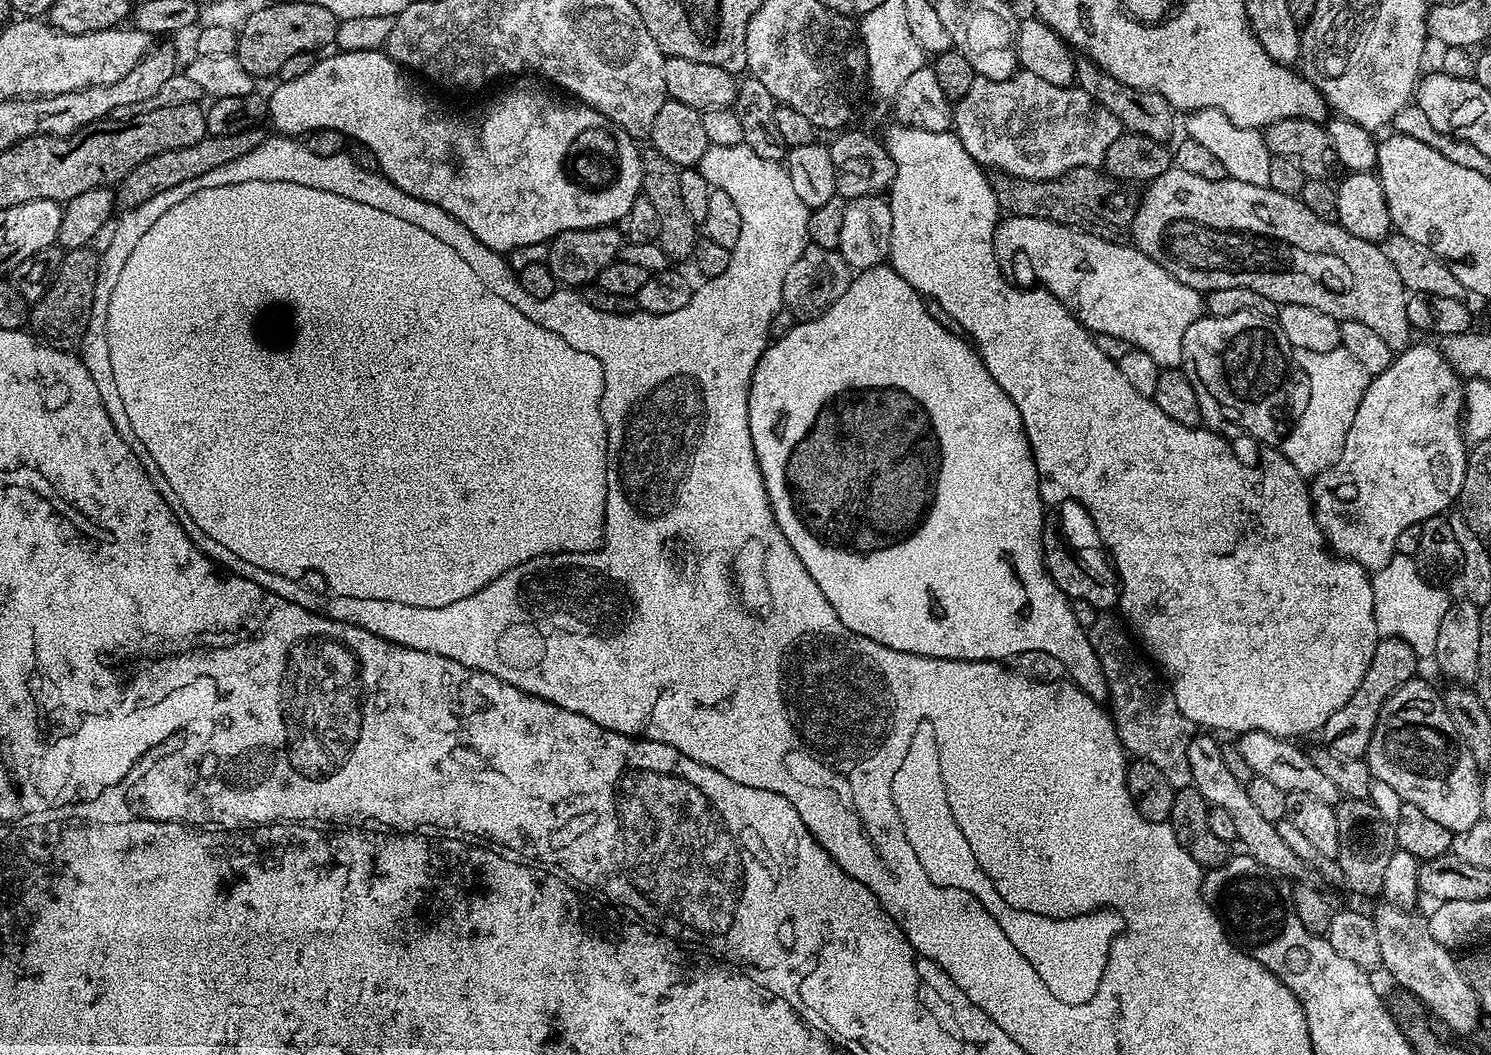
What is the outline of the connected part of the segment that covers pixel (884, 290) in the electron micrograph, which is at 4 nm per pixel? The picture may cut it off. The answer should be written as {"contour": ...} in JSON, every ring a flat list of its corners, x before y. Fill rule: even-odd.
{"contour":[[887,263,879,264,873,268,857,271,853,275,846,294,842,294,842,298,838,298,838,302,834,302,821,316,816,316,813,320,799,321,785,336,775,337,764,349,762,358,752,375,752,385,748,387,748,421,750,422,748,439,754,442,754,454,758,458,758,466,762,470,762,478,774,518,778,522,782,534,786,534,790,546,794,546,794,554,798,554,802,566,806,566,810,578,814,578,814,582,818,582,822,594,826,594,826,602,830,602,834,614,838,614,838,618,842,618,842,626,846,626,854,634,870,638,882,646,890,646,890,650,902,650,906,654,922,654,930,658,946,658,947,660,1008,662,1018,654,1026,654,1030,650,1042,650,1042,654,1050,654,1053,658,1058,658,1058,662,1062,662,1067,679,1079,686,1087,696,1097,702,1107,701,1108,683,1106,674,1102,674,1102,662,1098,662,1098,654,1094,654,1094,646,1090,646,1090,638,1086,629,1078,626,1078,622,1074,622,1074,614,1068,597,1062,590,1058,590,1058,586,1050,578,1048,568,1044,565,1042,530,1046,519,1046,513,1044,513,1046,504,1040,499,1040,475,1036,472,1032,447,1028,444,1026,430,1022,426,1022,418,1018,414,1018,406,1014,406,1014,402,1006,394,1006,390,1002,390,1002,386,998,386,998,382,994,382,994,378,990,378,990,370,986,370,975,347,963,335,953,331,943,319,935,320,928,313,928,308,924,304,927,304,925,297,916,292,914,286,910,286,910,282,906,282,906,278,898,275]]}

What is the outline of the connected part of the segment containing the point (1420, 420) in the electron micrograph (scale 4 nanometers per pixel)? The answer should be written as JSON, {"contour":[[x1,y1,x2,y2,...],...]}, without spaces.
{"contour":[[1413,343,1393,359,1389,368,1369,379,1358,414,1354,414,1354,422,1350,422,1342,458,1310,480,1312,512,1335,555,1362,565,1369,573,1376,573,1397,554,1398,534,1402,534,1406,526,1421,525,1431,516,1447,513,1447,508,1459,501,1469,453,1462,431,1464,411,1462,377,1448,365,1439,347]]}

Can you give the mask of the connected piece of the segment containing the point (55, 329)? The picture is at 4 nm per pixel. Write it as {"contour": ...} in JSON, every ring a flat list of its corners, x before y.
{"contour":[[92,246,67,249,46,294,38,303,31,305,31,331,51,348,72,352,79,349,86,334,86,326,90,322,94,306,94,286,100,273,100,257,97,249,94,249]]}

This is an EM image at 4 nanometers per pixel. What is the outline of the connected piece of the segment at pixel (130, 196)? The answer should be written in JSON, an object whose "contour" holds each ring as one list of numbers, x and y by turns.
{"contour":[[259,127,230,136,206,135,202,138,202,142,194,142,194,146,182,146,182,150,166,150,166,154,154,154,154,158,134,166,134,170,130,170,130,174,126,174,126,178,120,181,114,192,117,205,130,209,146,202,146,198,154,198,154,194,162,190,170,190,170,186,190,182,190,178,207,176,217,166,234,162,234,158,242,158,242,154,254,150,254,146,258,146,265,140,264,131,263,127]]}

